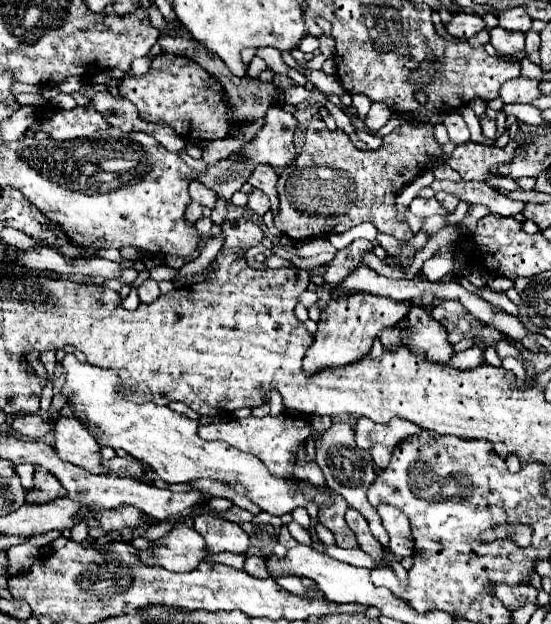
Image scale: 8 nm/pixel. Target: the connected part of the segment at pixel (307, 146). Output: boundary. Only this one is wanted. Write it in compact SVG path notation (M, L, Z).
M314 118L306 130L302 152L290 166L280 170L280 206L274 226L290 240L304 242L330 236L332 232L342 234L360 222L374 222L380 232L408 240L412 232L408 224L398 224L394 200L408 182L420 176L426 164L438 162L440 158L442 162L450 160L442 152L442 144L434 138L434 124L428 122L408 120L384 136L378 150L360 150L346 132L330 132L320 118Z

